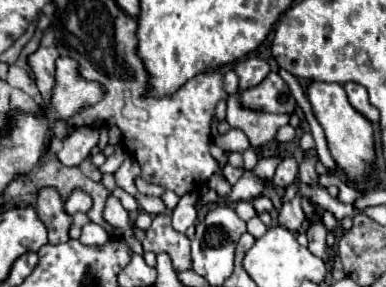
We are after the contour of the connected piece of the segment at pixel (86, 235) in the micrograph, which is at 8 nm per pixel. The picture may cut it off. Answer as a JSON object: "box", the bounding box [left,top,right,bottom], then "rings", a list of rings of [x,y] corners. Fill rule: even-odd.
{"box":[80,224,110,246],"rings":[[[86,224],[82,228],[80,236],[82,244],[86,244],[86,246],[102,246],[102,244],[106,244],[106,240],[110,240],[110,236],[108,236],[108,232],[102,226]]]}

